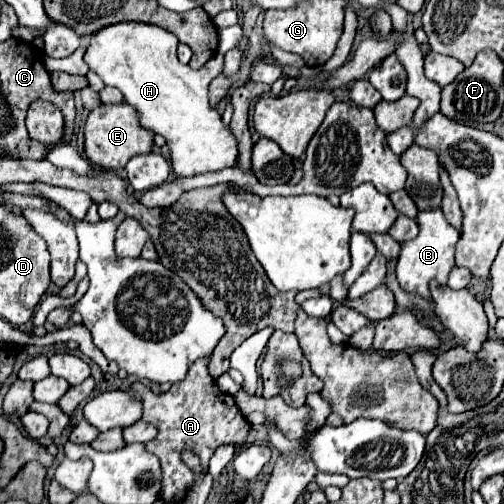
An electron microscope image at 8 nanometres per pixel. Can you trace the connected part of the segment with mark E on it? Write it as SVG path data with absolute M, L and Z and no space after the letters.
M111 103L95 107L85 123L85 155L91 163L103 169L123 169L125 163L141 153L149 153L153 147L153 133L141 129L137 123L137 111L127 103Z

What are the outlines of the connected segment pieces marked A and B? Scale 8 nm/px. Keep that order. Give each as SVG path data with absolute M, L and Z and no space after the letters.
M207 357L193 361L187 371L187 377L181 383L173 383L171 389L163 395L153 395L141 381L133 383L133 389L143 401L143 421L159 429L157 437L149 441L145 447L149 453L157 455L161 461L161 469L163 469L161 499L165 499L167 503L181 503L195 479L195 473L189 471L185 463L181 463L183 447L191 447L193 451L197 451L203 467L207 469L209 457L219 445L225 445L225 443L233 443L235 447L243 445L245 437L251 431L251 425L237 409L235 399L223 393L221 389L217 389L217 383L209 379Z
M441 209L419 211L415 217L419 225L419 235L411 241L401 243L399 259L397 259L397 279L405 291L417 291L419 295L429 299L429 281L437 279L441 285L447 283L447 275L455 265L455 245L459 241L459 231L447 223Z

